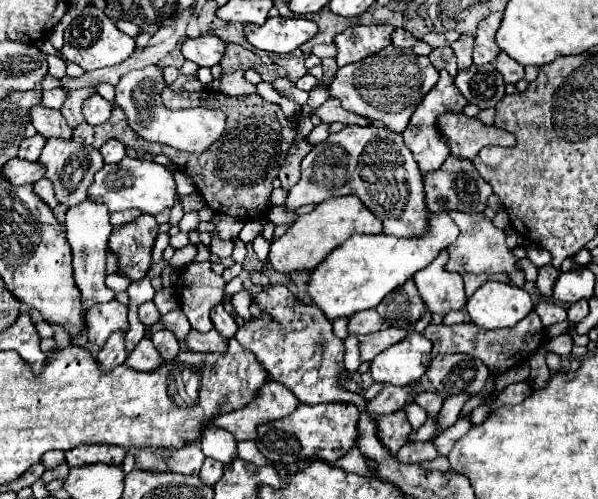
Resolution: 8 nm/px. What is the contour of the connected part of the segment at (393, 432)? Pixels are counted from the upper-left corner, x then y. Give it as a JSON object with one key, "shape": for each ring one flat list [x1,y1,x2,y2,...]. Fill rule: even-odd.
{"shape":[[397,410,395,414,385,414,383,418,379,418,377,428,379,428,381,442,393,454,407,442,409,434,411,434,411,424,407,420,407,412,405,410]]}

